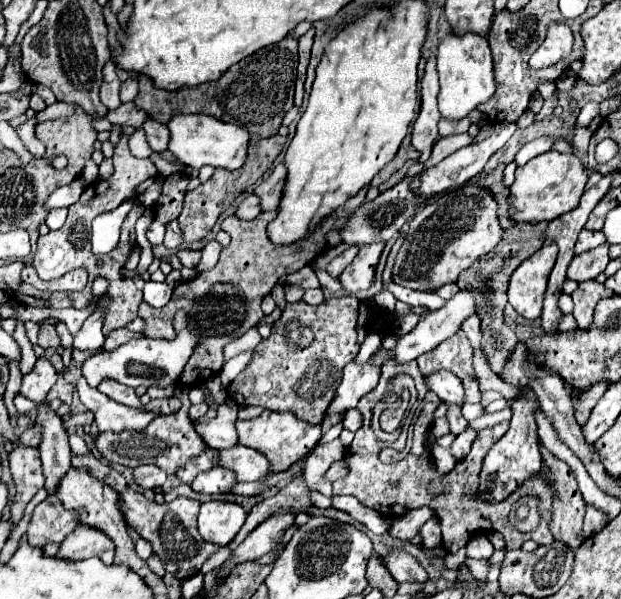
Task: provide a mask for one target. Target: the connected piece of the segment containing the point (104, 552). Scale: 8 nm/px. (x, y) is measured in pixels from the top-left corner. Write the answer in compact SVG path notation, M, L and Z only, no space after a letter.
M77 527L59 545L59 551L55 557L67 559L67 561L99 557L105 565L111 565L113 563L113 543L109 543L109 539L101 535L101 531L89 531L89 527Z

